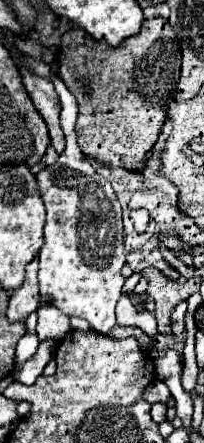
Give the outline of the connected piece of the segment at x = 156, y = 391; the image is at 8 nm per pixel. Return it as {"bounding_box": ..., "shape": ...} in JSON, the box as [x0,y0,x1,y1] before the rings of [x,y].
{"bounding_box":[144,381,172,405],"shape":[[[158,381],[158,385],[156,385],[156,383],[150,385],[144,393],[146,393],[146,395],[144,395],[146,401],[150,401],[152,405],[154,405],[154,403],[164,403],[164,405],[168,405],[168,401],[172,399],[170,389],[168,389],[162,381]]]}

